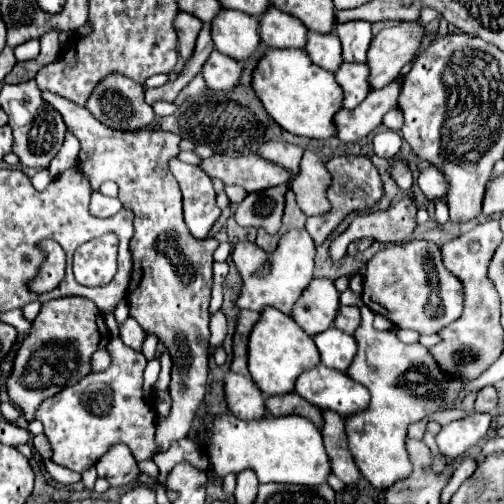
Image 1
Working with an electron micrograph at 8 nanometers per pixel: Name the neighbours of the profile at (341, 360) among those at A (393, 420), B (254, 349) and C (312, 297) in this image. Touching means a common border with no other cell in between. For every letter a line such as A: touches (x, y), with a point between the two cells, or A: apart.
A: touches (355, 352)
B: touches (317, 349)
C: touches (322, 331)

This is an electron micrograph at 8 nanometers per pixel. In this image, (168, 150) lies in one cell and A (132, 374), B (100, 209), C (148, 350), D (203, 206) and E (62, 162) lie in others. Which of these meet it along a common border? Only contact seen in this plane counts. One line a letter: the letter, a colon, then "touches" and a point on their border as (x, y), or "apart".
A: touches (154, 435)
B: touches (120, 201)
C: touches (155, 336)
D: touches (182, 201)
E: touches (79, 143)

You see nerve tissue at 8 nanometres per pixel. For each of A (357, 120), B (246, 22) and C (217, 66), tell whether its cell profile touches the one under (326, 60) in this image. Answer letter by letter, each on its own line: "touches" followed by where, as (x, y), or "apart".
A: apart
B: apart
C: apart

